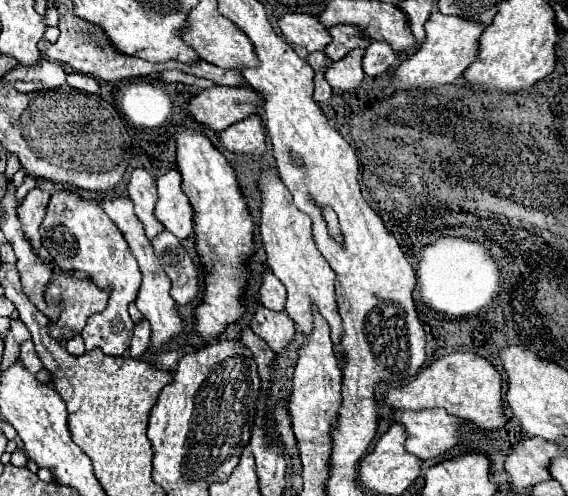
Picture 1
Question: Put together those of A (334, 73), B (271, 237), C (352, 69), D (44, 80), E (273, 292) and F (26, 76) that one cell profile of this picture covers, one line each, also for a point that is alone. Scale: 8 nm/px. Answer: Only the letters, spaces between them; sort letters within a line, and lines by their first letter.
A C
B
D F
E

